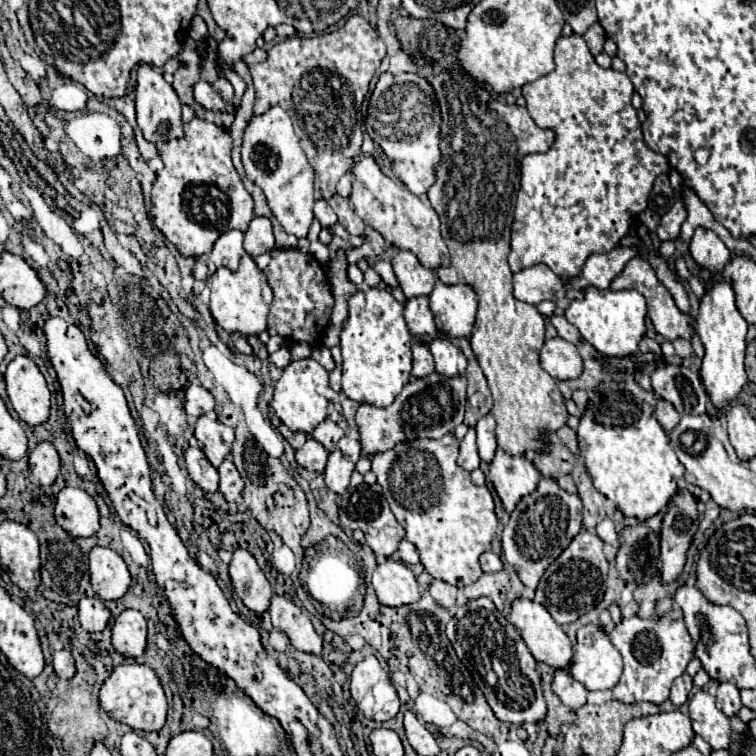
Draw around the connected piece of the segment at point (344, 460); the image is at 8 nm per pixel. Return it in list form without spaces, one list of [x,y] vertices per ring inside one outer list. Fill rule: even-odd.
[[[333,451],[329,455],[329,461],[327,461],[327,467],[325,467],[325,483],[331,491],[343,495],[349,487],[349,479],[351,479],[351,473],[355,471],[355,463],[343,455],[341,451]]]

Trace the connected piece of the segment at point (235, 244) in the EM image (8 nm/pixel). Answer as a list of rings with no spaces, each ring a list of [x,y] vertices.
[[[235,229],[235,231],[223,233],[215,241],[213,251],[209,253],[209,259],[217,267],[227,267],[227,269],[235,271],[243,253],[245,253],[245,249],[243,249],[243,233],[239,229]]]

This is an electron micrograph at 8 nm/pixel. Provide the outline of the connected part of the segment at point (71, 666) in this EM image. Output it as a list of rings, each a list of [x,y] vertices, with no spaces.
[[[57,651],[53,653],[53,669],[61,679],[71,679],[75,675],[75,659],[71,651]]]

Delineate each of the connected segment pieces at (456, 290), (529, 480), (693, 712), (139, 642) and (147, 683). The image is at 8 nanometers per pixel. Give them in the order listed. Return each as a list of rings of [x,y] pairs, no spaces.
[[[437,279],[435,289],[429,295],[429,305],[435,317],[437,329],[449,333],[451,337],[471,337],[475,315],[477,315],[477,295],[465,283],[445,285]]]
[[[497,449],[491,461],[489,479],[493,481],[505,511],[513,511],[523,495],[529,495],[531,491],[535,491],[541,479],[541,473],[527,457],[523,455],[513,457],[503,453],[503,449]]]
[[[699,689],[689,701],[689,717],[693,721],[693,731],[701,735],[713,749],[727,749],[731,727],[729,719],[715,707],[715,697]]]
[[[137,609],[123,611],[113,625],[113,645],[119,653],[139,657],[147,643],[147,619]]]
[[[121,663],[105,679],[99,693],[101,709],[105,709],[113,719],[129,725],[133,731],[159,731],[167,719],[167,697],[157,673],[143,663]]]

